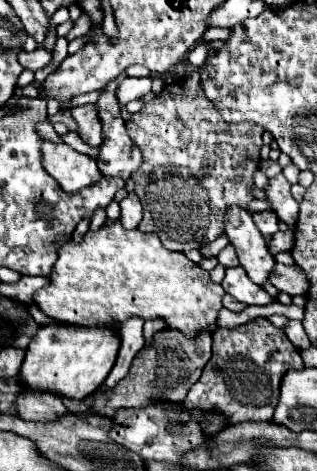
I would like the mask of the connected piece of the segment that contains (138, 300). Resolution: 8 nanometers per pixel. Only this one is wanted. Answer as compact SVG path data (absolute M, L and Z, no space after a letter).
M105 221L99 231L87 231L79 243L67 237L57 247L57 263L49 275L49 285L39 289L33 297L33 303L51 319L69 323L69 325L121 325L129 317L141 319L165 319L167 327L179 329L185 335L197 335L199 331L215 331L217 313L223 307L221 297L225 295L223 287L213 283L209 273L199 265L191 263L183 253L169 251L163 247L157 235L141 233L139 229L125 229L121 221Z

